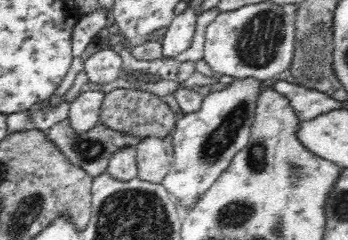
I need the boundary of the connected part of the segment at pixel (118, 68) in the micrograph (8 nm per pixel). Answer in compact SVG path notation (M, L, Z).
M112 47L99 50L85 61L88 79L101 85L117 81L123 70L123 56Z

